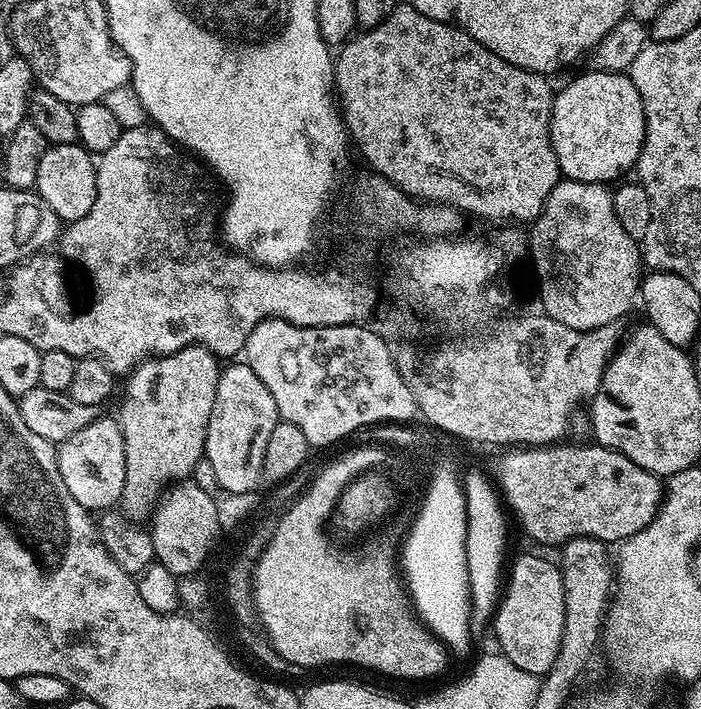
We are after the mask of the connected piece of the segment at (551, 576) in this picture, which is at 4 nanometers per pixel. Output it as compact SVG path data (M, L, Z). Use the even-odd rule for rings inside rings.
M540 556L518 557L512 564L512 573L507 573L500 603L490 628L493 633L496 631L496 640L500 643L499 651L506 659L529 674L544 677L550 666L554 666L554 658L558 658L558 646L564 633L564 587L559 567L553 561L551 564Z

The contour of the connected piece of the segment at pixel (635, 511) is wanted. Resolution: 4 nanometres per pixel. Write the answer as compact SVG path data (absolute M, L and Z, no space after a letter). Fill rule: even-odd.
M601 444L512 446L492 464L490 479L520 528L540 544L563 546L577 536L623 542L656 517L666 491L661 477Z

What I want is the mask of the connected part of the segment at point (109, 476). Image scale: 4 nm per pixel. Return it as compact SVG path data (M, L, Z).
M97 418L94 422L90 422L90 426L82 426L82 430L78 430L76 434L70 434L70 438L66 438L58 445L57 456L62 482L66 482L66 490L70 490L70 494L74 494L75 500L84 508L108 510L119 505L120 495L126 486L126 450L124 434L115 419Z

